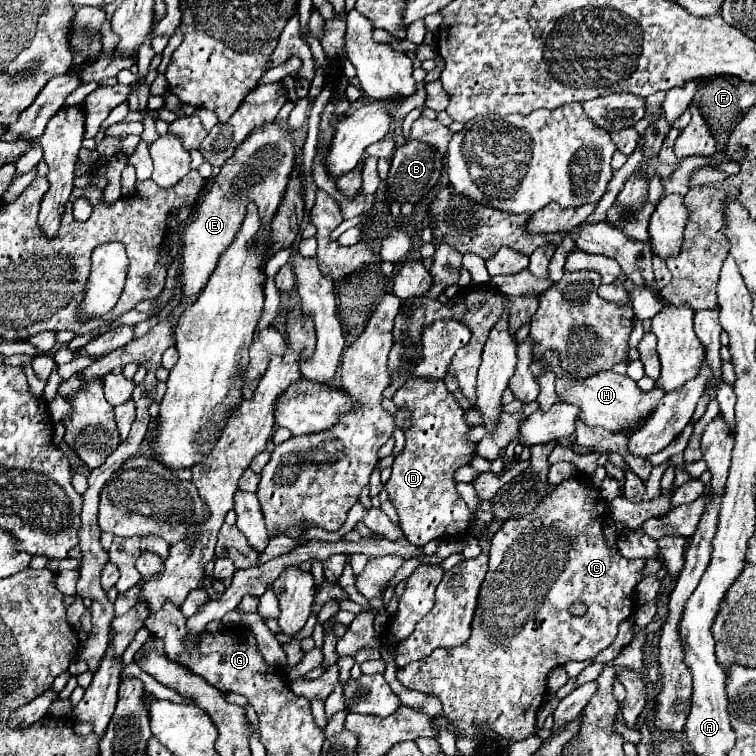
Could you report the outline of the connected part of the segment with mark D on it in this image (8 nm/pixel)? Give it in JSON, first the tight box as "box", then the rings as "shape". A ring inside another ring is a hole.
{"box":[384,377,474,546],"shape":[[[414,377],[408,379],[392,397],[398,409],[412,413],[410,427],[404,431],[404,451],[394,459],[392,477],[384,485],[394,503],[400,527],[413,545],[424,546],[447,536],[459,537],[468,531],[470,509],[456,491],[454,471],[474,457],[474,443],[466,439],[468,423],[454,395],[446,389],[444,379]]]}

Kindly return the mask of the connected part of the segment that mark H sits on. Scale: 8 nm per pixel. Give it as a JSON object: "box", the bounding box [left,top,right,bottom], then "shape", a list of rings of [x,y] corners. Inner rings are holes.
{"box":[544,353,664,431],"shape":[[[546,353],[544,361],[548,363],[550,371],[556,373],[558,381],[556,381],[556,391],[562,397],[562,401],[578,405],[580,407],[580,417],[586,425],[590,427],[604,427],[606,431],[636,431],[638,427],[642,427],[642,423],[646,423],[646,419],[650,419],[650,415],[654,413],[654,407],[658,405],[658,401],[662,399],[664,391],[662,389],[652,389],[652,391],[640,391],[636,381],[632,381],[626,375],[618,375],[614,371],[600,371],[598,375],[586,379],[586,381],[574,381],[566,375],[562,375],[560,367],[558,367],[558,353]]]}

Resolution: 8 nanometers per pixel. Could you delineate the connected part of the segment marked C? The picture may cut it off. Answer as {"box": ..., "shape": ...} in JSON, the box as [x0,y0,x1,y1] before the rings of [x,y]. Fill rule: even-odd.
{"box":[398,477,644,743],"shape":[[[570,477],[566,481],[562,481],[550,495],[546,495],[546,499],[538,505],[538,509],[526,517],[520,519],[508,519],[500,531],[492,537],[490,541],[490,569],[486,573],[486,579],[480,587],[478,593],[478,605],[476,605],[476,613],[474,613],[474,621],[472,621],[472,635],[466,643],[452,647],[452,649],[434,649],[432,655],[428,659],[420,659],[414,663],[408,663],[406,667],[398,669],[398,681],[412,689],[412,691],[422,691],[422,693],[438,693],[438,697],[442,699],[444,705],[444,717],[448,719],[448,723],[458,731],[456,739],[464,739],[464,737],[476,737],[476,741],[484,741],[484,725],[490,725],[490,729],[498,735],[498,739],[504,739],[508,743],[514,741],[522,741],[528,739],[532,735],[536,735],[536,715],[538,709],[544,701],[546,695],[546,677],[554,667],[564,665],[566,661],[574,659],[574,661],[590,661],[596,653],[600,653],[602,649],[606,649],[618,633],[618,623],[624,621],[626,617],[632,615],[632,607],[634,603],[634,587],[642,581],[642,569],[644,569],[644,559],[626,559],[620,553],[612,553],[606,543],[604,543],[604,533],[602,533],[602,517],[606,511],[606,503],[600,499],[600,491],[592,485],[588,485],[586,481],[582,481],[580,477]],[[574,603],[584,603],[586,605],[586,613],[582,617],[576,617],[570,613],[570,607]]]}

